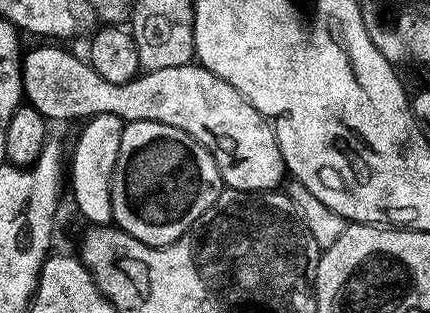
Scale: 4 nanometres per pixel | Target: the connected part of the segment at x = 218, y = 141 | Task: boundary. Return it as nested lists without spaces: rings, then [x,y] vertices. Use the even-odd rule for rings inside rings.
[[[39,43],[31,50],[24,52],[21,57],[23,66],[23,95],[26,104],[31,105],[46,119],[55,121],[71,121],[74,117],[90,119],[99,113],[113,113],[124,123],[129,121],[160,121],[166,125],[177,127],[197,139],[213,155],[219,168],[219,174],[228,190],[249,193],[252,191],[267,191],[279,180],[285,177],[283,151],[275,138],[275,128],[270,121],[263,117],[225,79],[213,75],[204,65],[190,63],[183,66],[163,67],[161,70],[147,69],[140,72],[138,77],[125,83],[109,83],[97,75],[97,71],[86,60],[83,61],[75,53],[62,49],[59,43]]]

